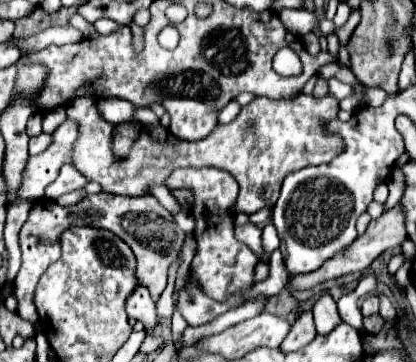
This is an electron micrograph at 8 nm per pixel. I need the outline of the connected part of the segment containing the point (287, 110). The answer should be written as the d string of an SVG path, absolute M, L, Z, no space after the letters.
M298 94L294 98L258 98L242 106L238 118L230 124L218 124L212 134L202 140L188 142L172 136L162 124L142 124L138 140L132 144L126 158L116 158L112 154L112 136L116 124L104 120L98 112L96 100L92 96L74 98L68 104L68 116L80 122L80 138L72 156L72 166L76 166L88 180L102 186L104 192L122 196L142 196L150 192L152 186L166 185L168 174L182 166L214 166L228 170L240 184L240 194L232 206L234 214L252 214L262 208L272 208L280 194L282 180L292 170L304 166L316 166L332 162L344 152L344 138L340 134L328 134L326 122L336 118L338 100L332 94L322 98Z

